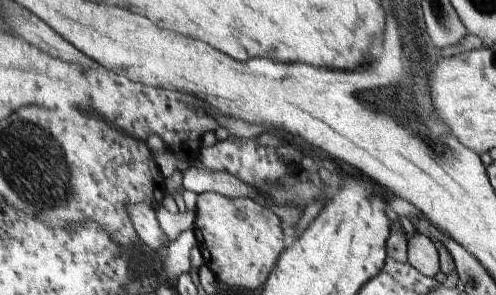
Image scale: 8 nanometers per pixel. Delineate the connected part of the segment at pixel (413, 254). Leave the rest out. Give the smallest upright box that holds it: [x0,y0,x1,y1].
[404,232,441,277]

